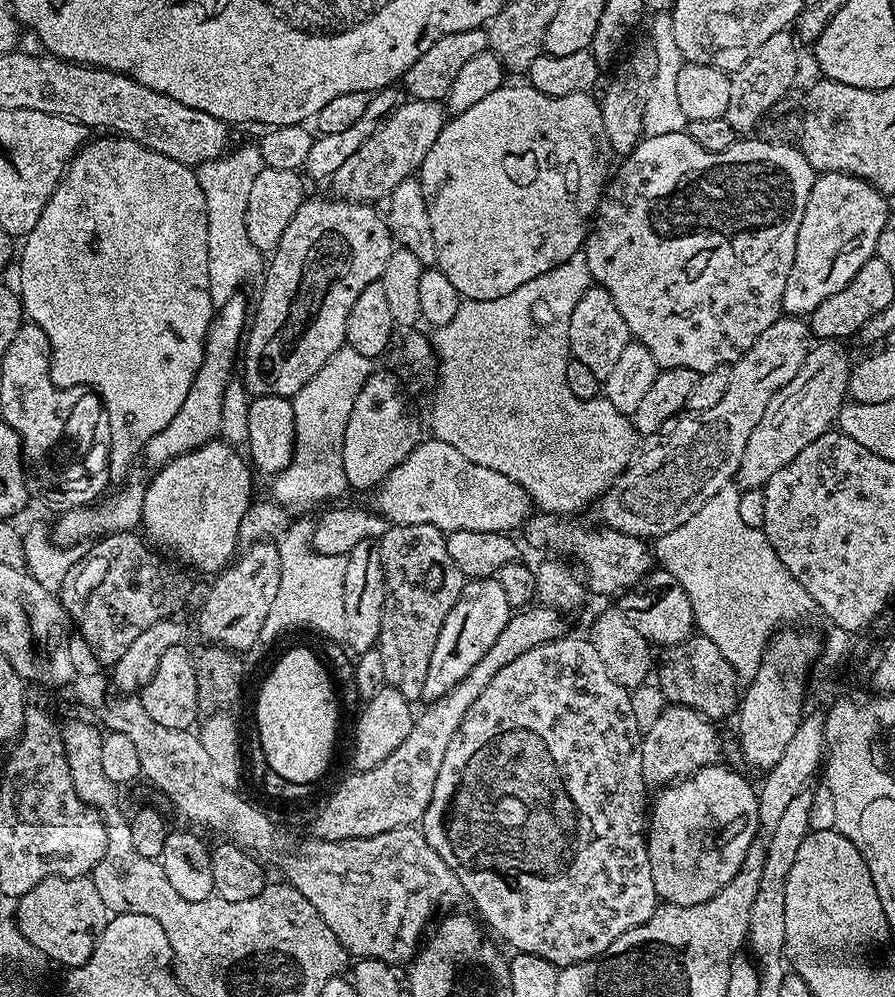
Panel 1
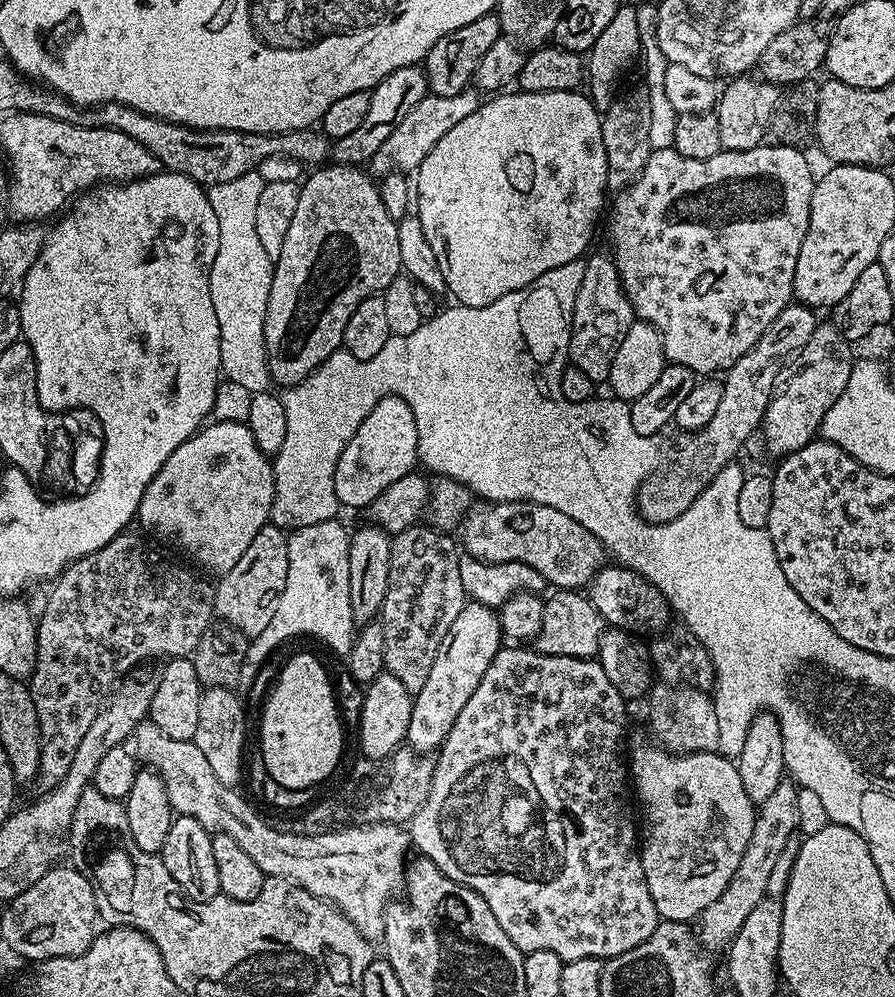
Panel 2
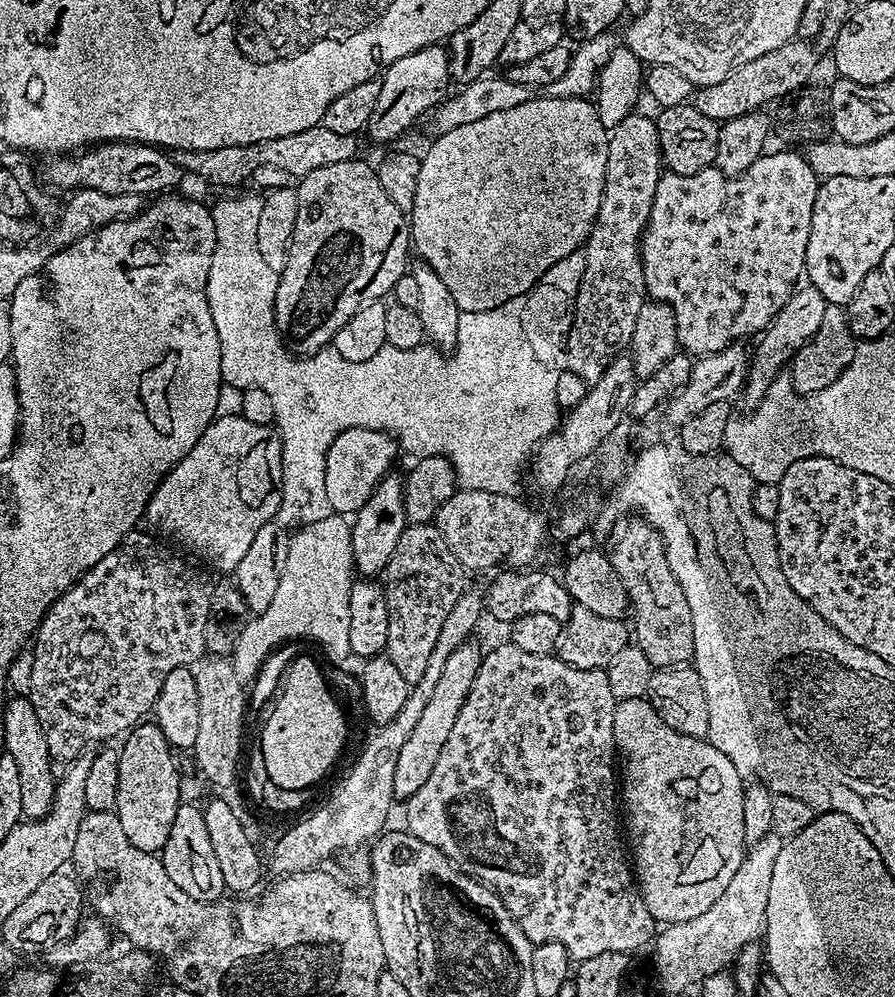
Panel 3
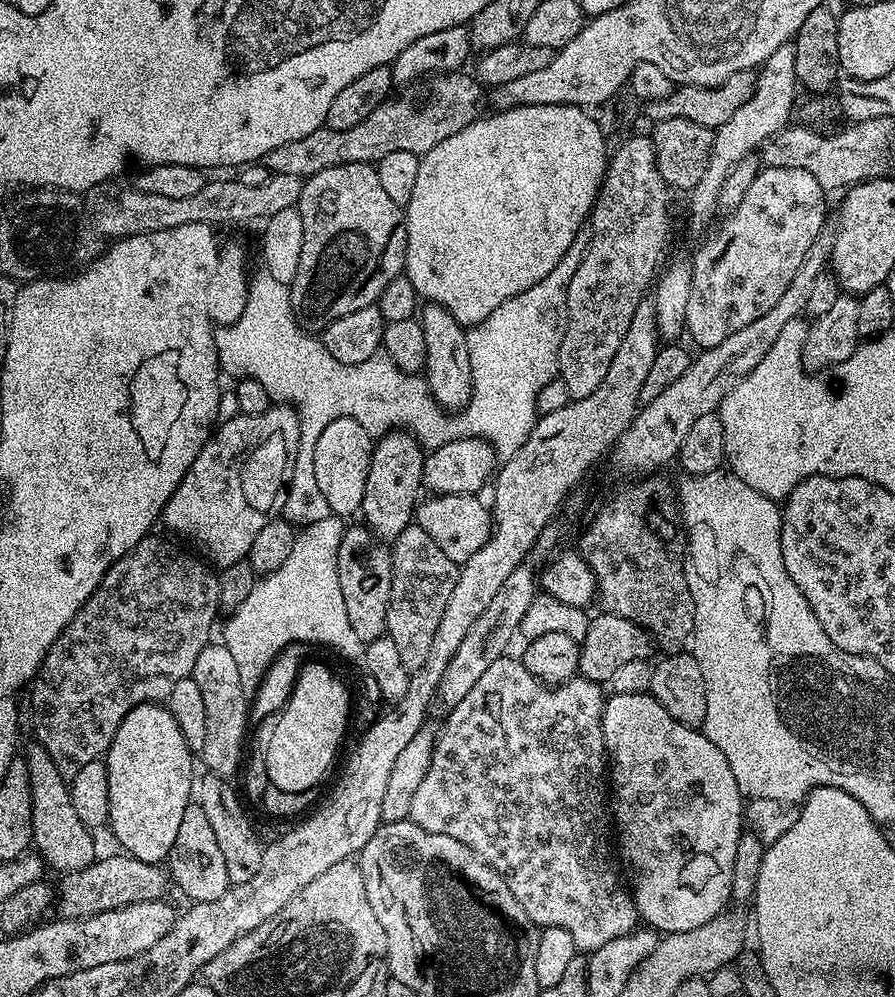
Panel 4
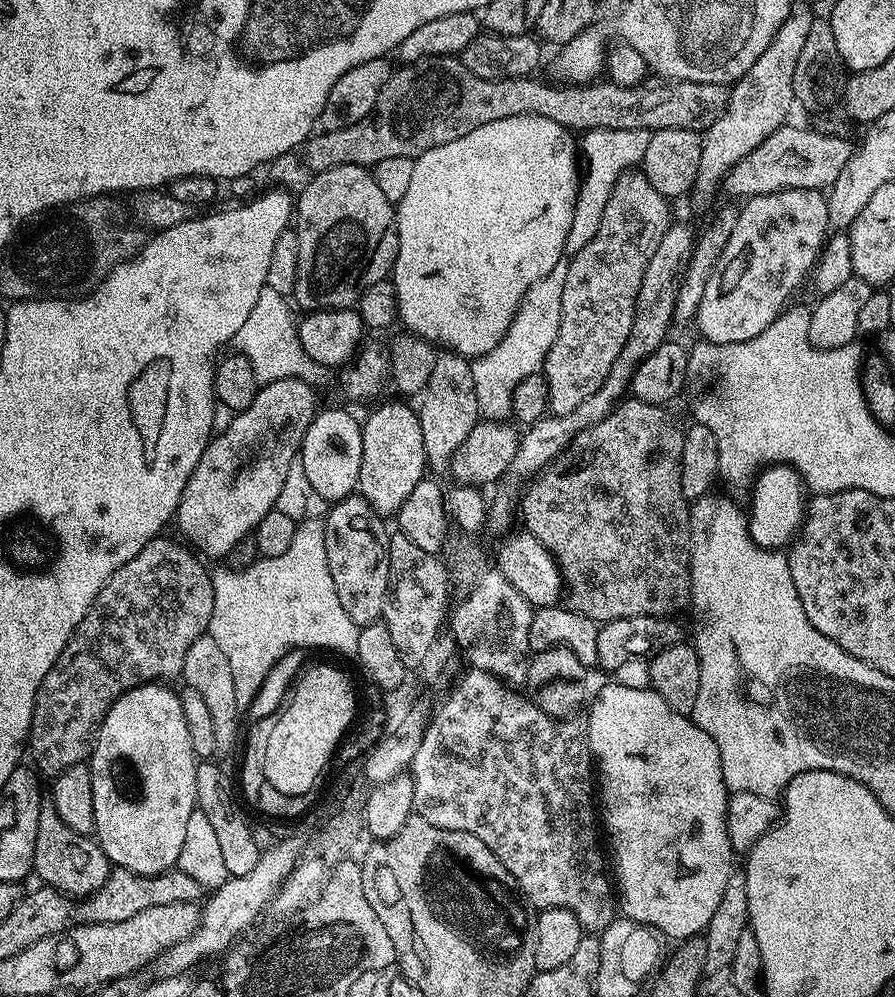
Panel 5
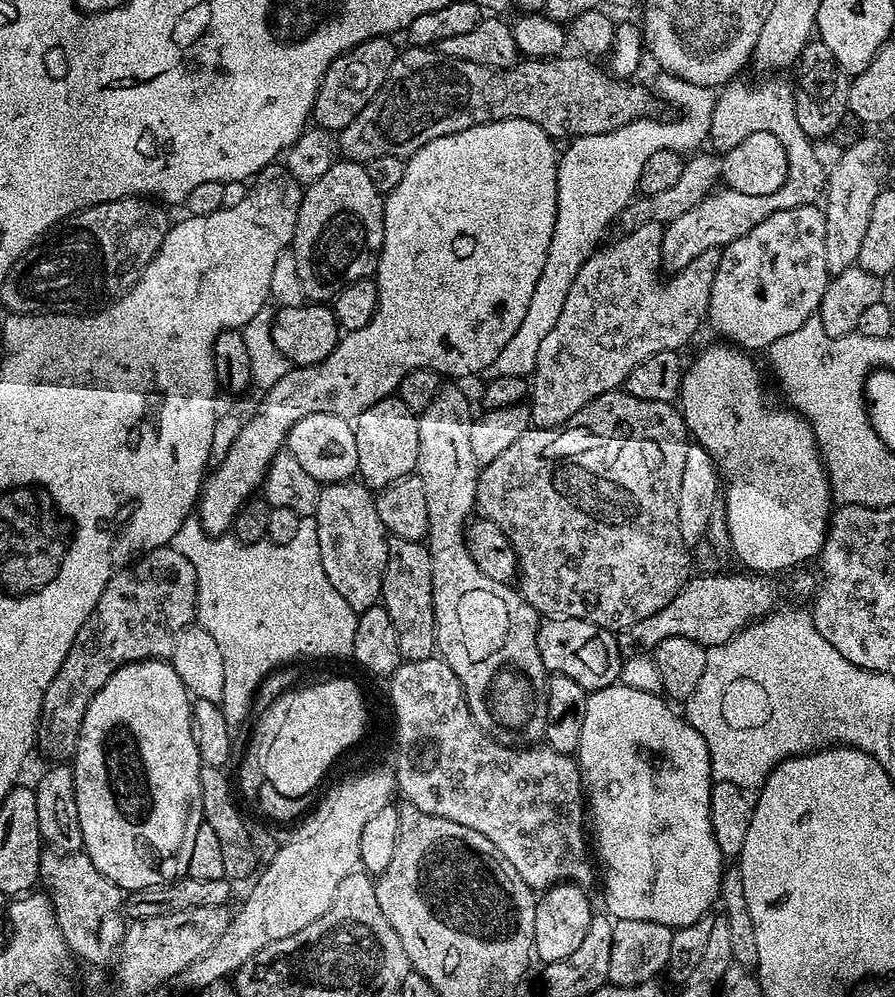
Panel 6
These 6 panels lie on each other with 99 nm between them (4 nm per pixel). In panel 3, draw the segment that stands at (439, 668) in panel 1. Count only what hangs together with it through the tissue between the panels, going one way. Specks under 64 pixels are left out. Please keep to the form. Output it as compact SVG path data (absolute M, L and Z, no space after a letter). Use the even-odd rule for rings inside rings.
M475 642L458 646L450 658L446 658L446 666L434 686L434 694L430 702L426 702L426 710L418 717L410 738L402 742L402 750L398 750L398 766L394 766L394 797L397 801L406 802L430 778L434 766L438 762L438 754L442 754L442 746L446 746L446 738L450 738L450 730L458 718L458 710L462 710L462 702L466 702L466 694L470 694L470 686L474 686L474 678L480 669L482 648Z

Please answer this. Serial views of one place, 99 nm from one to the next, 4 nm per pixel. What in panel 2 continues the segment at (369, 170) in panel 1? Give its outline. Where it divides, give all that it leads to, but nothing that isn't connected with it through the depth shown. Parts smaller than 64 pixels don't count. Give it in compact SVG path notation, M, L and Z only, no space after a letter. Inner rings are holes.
M472 86L449 96L424 96L422 102L418 102L418 106L414 106L414 110L410 110L410 114L402 118L402 122L398 122L397 128L390 133L390 138L386 138L382 146L378 146L378 154L374 154L370 162L371 175L379 178L392 172L415 173L426 154L430 154L430 150L438 146L438 138L442 138L453 126L458 126L458 122L474 114L474 110L478 110L481 103L481 93Z

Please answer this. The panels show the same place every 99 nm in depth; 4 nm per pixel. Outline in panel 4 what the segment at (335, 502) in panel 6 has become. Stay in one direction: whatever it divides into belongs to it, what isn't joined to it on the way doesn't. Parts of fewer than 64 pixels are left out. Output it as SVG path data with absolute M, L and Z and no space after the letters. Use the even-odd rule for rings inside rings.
M349 523L338 546L338 586L342 586L342 602L346 602L346 618L350 618L350 627L361 645L374 642L388 631L386 610L390 606L391 581L391 551L363 523Z

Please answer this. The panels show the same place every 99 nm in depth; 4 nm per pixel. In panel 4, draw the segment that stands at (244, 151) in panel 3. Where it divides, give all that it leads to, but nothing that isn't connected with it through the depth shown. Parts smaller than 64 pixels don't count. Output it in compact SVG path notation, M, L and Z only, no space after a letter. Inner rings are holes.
M467 71L441 72L431 76L425 76L407 86L401 87L391 98L384 101L365 118L358 122L358 126L350 126L350 130L334 130L330 127L314 130L314 134L306 134L306 138L297 138L294 142L286 142L286 146L278 146L264 155L262 163L272 174L294 174L301 178L307 178L318 174L322 170L330 170L334 166L343 164L370 164L375 165L377 160L386 158L393 150L410 150L410 154L421 157L425 152L434 150L438 142L446 142L450 134L458 134L466 126L470 126L481 115L480 91L482 85L475 75Z

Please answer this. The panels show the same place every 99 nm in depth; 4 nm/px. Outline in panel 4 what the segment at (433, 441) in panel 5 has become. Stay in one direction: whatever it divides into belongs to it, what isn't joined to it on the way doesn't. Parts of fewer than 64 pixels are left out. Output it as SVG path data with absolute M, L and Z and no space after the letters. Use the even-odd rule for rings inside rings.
M431 302L419 309L418 319L422 326L422 335L426 338L426 362L422 375L428 382L428 389L441 408L459 410L472 397L472 367L465 325L458 323L454 314L450 314L442 305Z

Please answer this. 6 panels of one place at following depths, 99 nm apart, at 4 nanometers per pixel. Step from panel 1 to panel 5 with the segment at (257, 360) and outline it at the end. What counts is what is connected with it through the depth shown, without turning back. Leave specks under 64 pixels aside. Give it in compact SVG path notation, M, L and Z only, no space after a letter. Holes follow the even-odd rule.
M338 166L334 170L315 173L295 201L294 231L298 238L298 274L294 293L294 304L297 309L304 308L303 311L309 313L352 308L359 305L360 295L370 290L374 282L389 279L398 250L396 210L383 196L378 182L374 182L369 169Z

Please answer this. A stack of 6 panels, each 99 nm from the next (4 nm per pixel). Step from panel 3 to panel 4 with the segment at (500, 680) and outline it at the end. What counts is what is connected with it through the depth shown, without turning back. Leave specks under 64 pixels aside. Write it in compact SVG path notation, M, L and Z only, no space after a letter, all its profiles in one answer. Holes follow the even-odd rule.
M511 655L499 656L486 669L486 674L474 682L470 694L462 698L462 702L453 705L448 712L448 721L444 729L439 729L434 746L434 754L430 758L430 770L426 770L426 778L422 778L422 786L414 793L414 802L410 805L410 819L422 830L430 830L430 834L450 834L450 838L458 838L462 846L466 846L482 862L486 862L498 872L500 877L510 886L510 894L518 898L522 910L540 928L561 928L574 938L574 946L581 953L591 954L598 946L606 946L614 938L622 938L638 927L636 903L627 887L620 885L620 876L612 865L614 848L608 845L610 840L610 808L606 803L606 753L602 738L602 714L606 692L595 680L573 678L549 686L540 681L530 670L526 670L523 659L511 660Z

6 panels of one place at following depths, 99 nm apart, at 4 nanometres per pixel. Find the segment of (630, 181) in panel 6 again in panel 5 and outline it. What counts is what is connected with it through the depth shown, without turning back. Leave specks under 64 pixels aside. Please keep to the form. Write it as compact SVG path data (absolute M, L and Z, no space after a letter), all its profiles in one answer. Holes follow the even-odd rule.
M593 128L583 133L578 148L582 153L582 175L580 189L574 206L574 222L570 222L570 234L566 234L565 257L571 258L598 234L598 226L602 222L602 210L606 210L606 202L610 202L610 194L620 177L631 172L643 161L646 154L646 142L650 142L652 133L647 128L634 130L610 130L609 128ZM562 259L546 278L538 278L522 298L502 342L494 346L484 356L471 361L478 406L481 417L485 420L505 419L512 411L512 391L528 375L539 373L544 367L546 354L558 338L558 326L562 322L562 286L566 286L568 260Z

